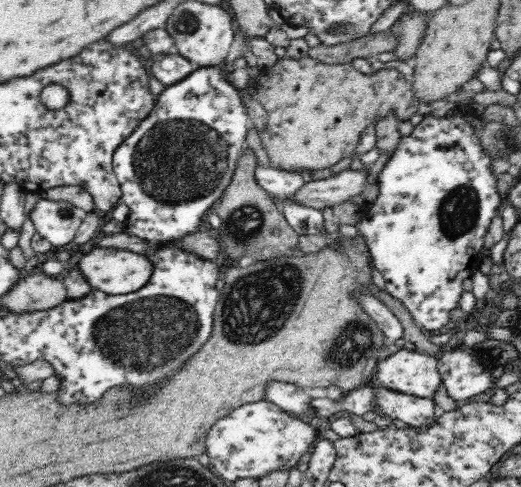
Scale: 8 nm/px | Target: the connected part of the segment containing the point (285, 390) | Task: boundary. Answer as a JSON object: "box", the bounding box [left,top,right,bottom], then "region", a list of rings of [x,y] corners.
{"box":[266,380,326,426],"region":[[[271,380],[267,384],[266,400],[273,402],[279,408],[288,413],[307,414],[309,418],[313,418],[320,426],[323,426],[326,421],[315,415],[313,407],[311,407],[312,398],[306,389],[299,388],[295,384],[289,382],[279,382]]]}

